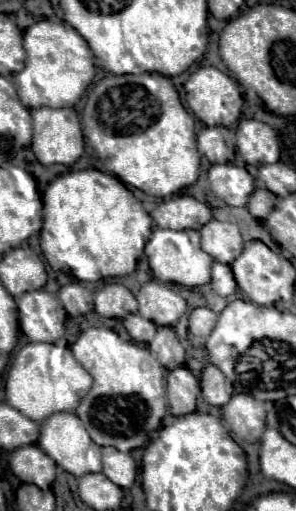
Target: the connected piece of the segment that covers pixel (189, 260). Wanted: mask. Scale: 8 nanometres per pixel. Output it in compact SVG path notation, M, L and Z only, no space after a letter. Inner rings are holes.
M154 229L146 243L146 259L156 279L164 283L178 283L184 287L202 287L210 283L210 269L214 259L206 255L200 247L192 245L186 231L170 231L170 229Z

